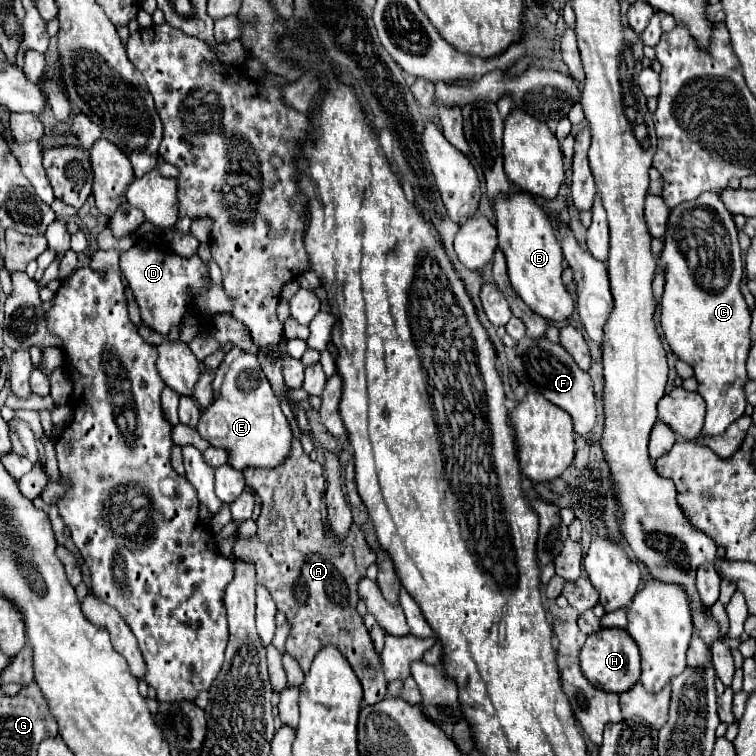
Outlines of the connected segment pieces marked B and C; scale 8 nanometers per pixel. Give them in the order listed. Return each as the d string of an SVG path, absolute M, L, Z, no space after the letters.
M512 192L510 196L500 196L496 200L494 214L498 242L508 262L508 276L514 292L544 320L568 320L574 312L574 298L562 282L562 250L544 208L540 208L530 194Z
M704 192L702 196L698 196L698 200L680 204L670 212L668 232L664 236L666 246L660 256L660 262L666 266L666 286L662 294L662 316L660 316L662 330L672 352L694 368L694 378L698 380L698 394L706 402L706 424L704 424L706 436L722 434L726 426L730 426L736 418L744 415L746 407L744 386L748 382L746 358L750 352L750 310L740 292L742 252L738 246L736 232L738 230L732 222L732 214L726 210L718 194Z

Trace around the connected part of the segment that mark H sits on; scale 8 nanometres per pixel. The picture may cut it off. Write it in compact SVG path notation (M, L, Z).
M602 628L588 636L586 644L580 652L580 666L584 676L590 680L590 684L606 690L606 692L626 692L630 686L634 686L640 678L640 654L638 646L634 644L632 636L622 628Z

